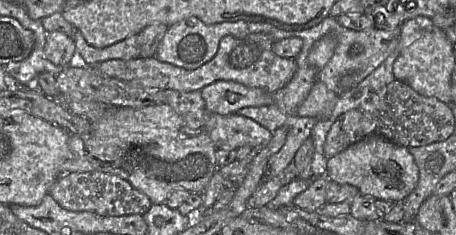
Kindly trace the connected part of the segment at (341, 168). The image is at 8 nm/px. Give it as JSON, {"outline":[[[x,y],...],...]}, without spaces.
{"outline":[[[370,135],[329,158],[327,177],[338,184],[354,186],[363,195],[395,203],[403,201],[415,189],[419,170],[406,147]]]}

